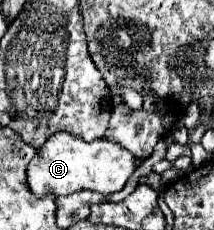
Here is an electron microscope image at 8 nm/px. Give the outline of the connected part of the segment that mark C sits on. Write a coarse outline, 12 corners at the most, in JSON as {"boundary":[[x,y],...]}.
{"boundary":[[55,133],[29,163],[37,197],[121,191],[137,157]]}

